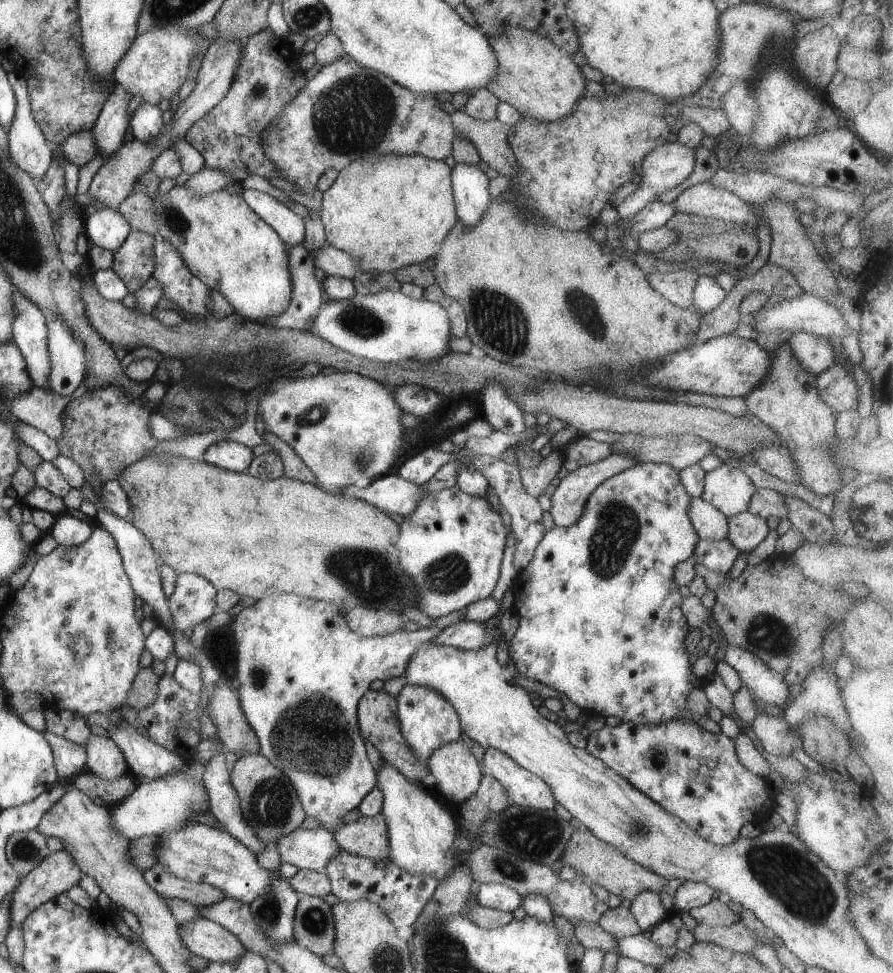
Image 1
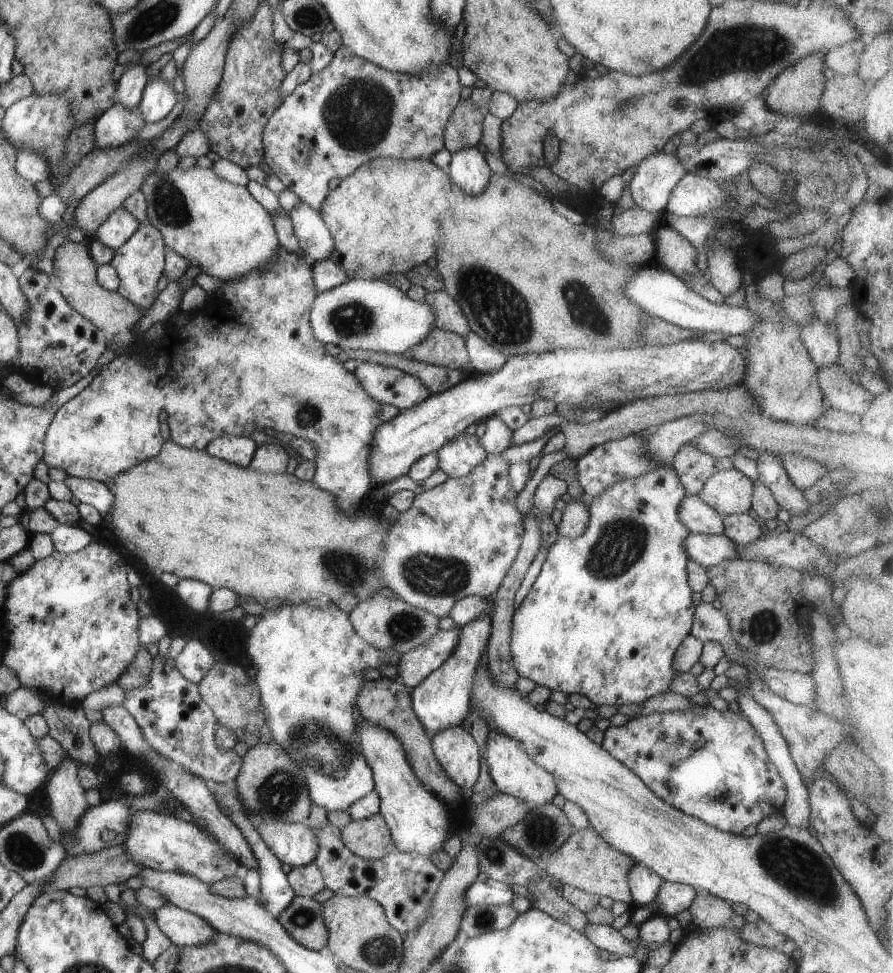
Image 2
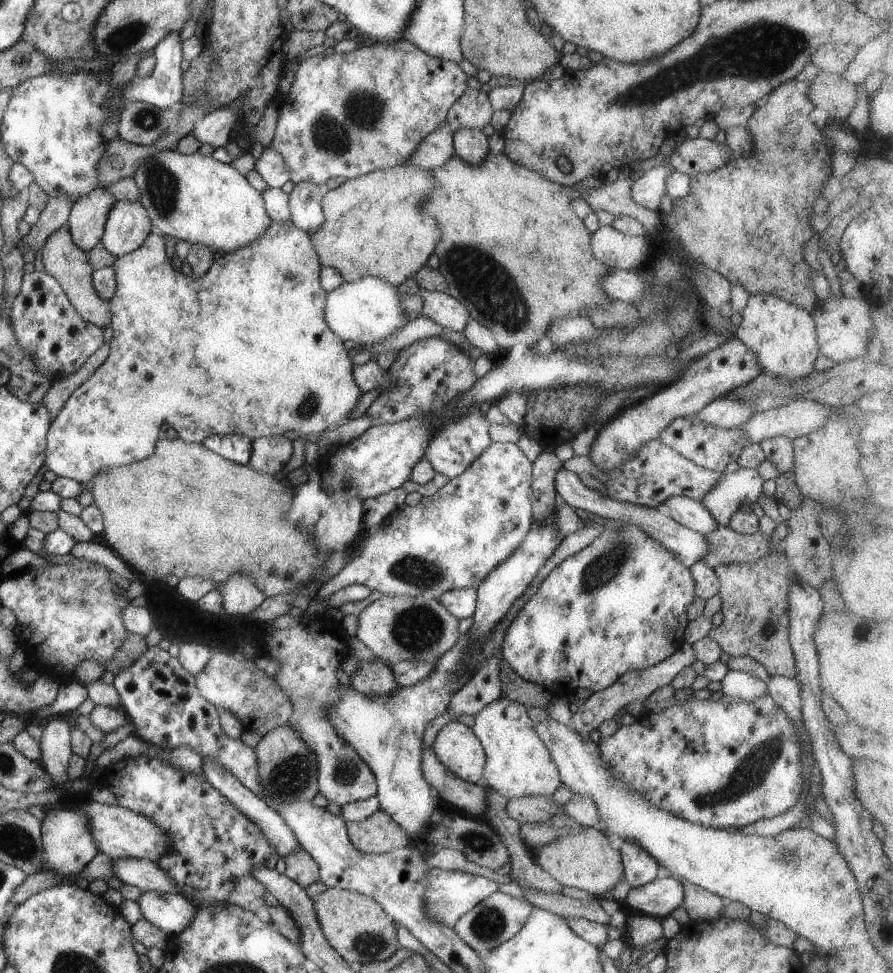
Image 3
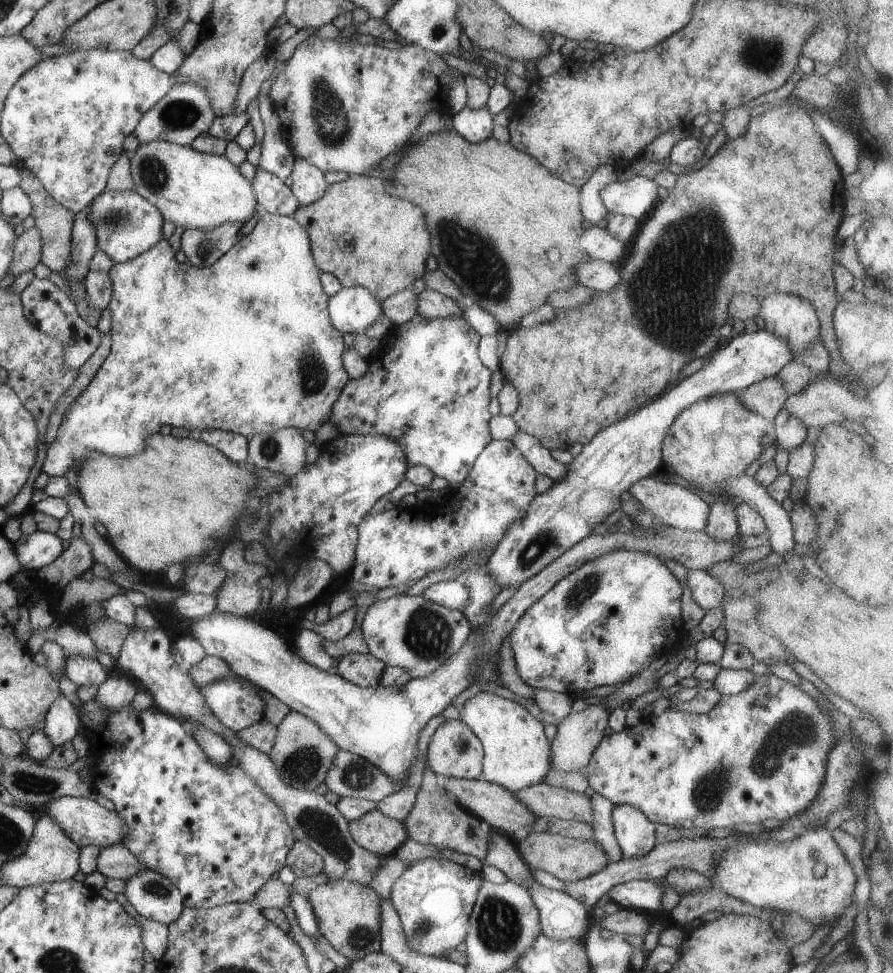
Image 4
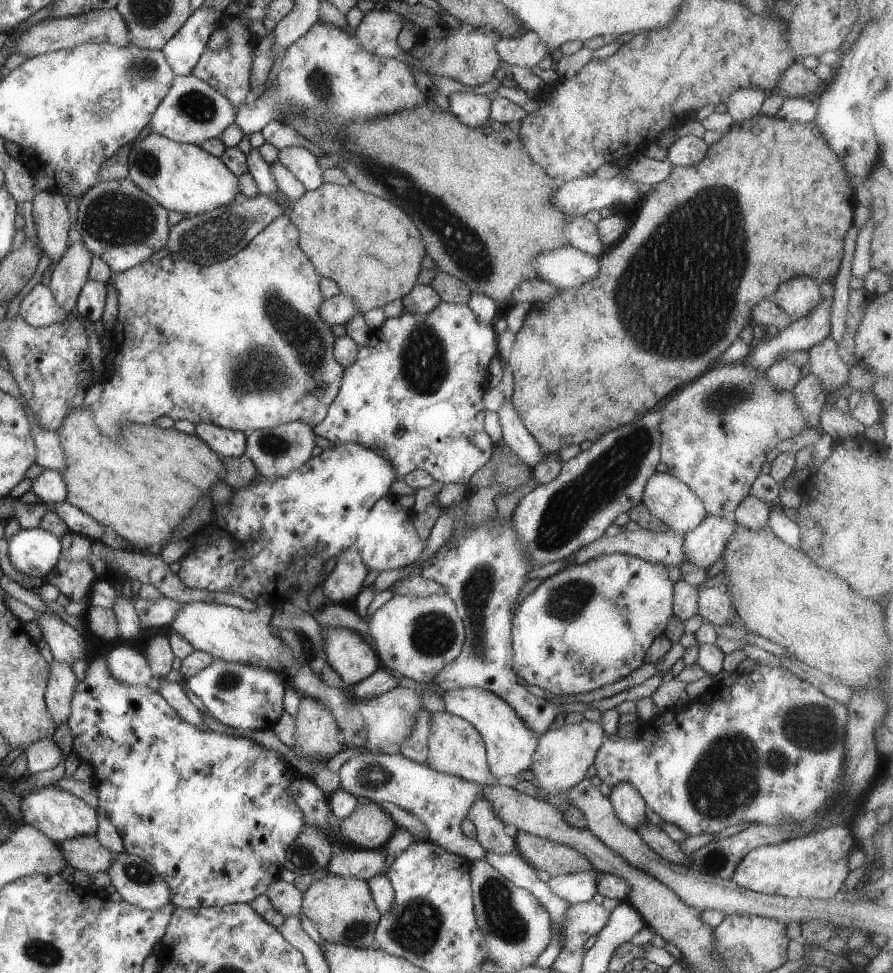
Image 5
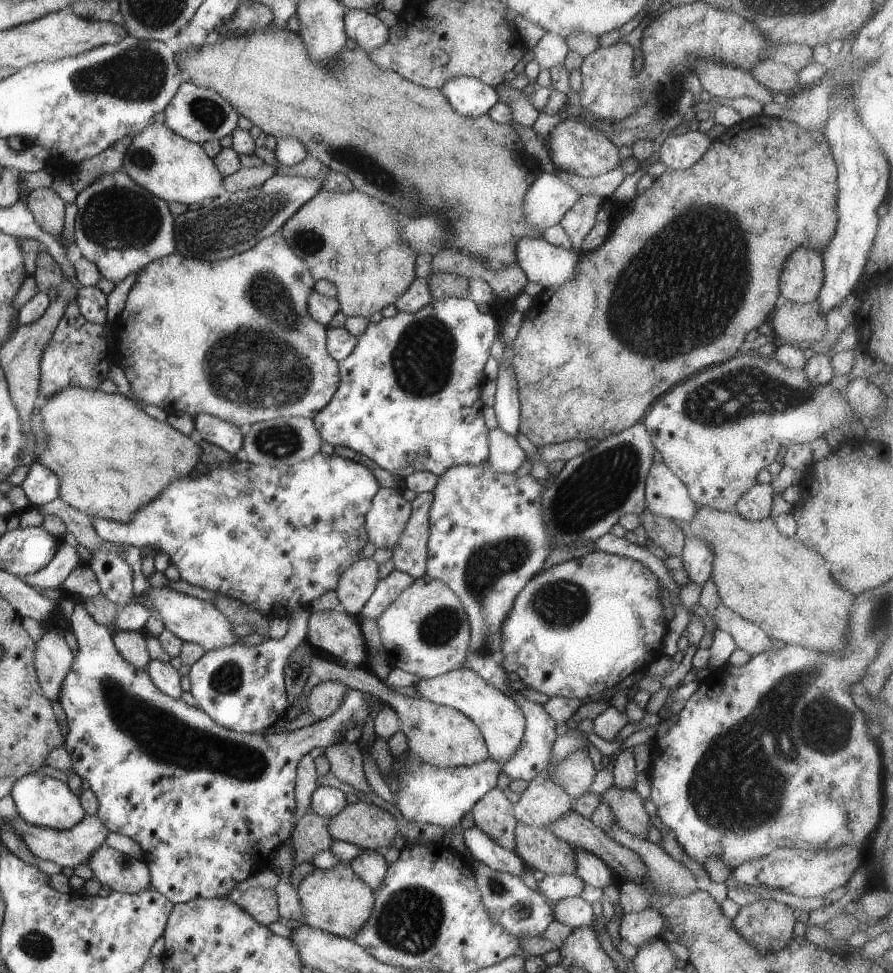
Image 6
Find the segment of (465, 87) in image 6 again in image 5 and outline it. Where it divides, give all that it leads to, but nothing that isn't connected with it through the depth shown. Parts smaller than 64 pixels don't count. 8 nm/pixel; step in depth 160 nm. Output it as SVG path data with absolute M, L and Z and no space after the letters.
M454 92L449 95L449 111L470 128L481 127L489 120L492 96L474 92Z

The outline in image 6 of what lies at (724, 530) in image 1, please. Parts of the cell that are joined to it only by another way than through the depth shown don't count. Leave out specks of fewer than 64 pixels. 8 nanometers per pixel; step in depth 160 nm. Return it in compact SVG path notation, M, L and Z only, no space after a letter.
M653 462L645 481L645 503L652 514L685 523L694 518L699 506L665 462Z

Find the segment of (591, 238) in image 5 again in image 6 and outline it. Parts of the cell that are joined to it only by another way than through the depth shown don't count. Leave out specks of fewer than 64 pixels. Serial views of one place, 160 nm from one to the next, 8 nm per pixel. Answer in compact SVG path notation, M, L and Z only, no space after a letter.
M599 196L580 197L560 219L559 225L569 234L574 250L581 252L584 237L598 222L596 213L602 202Z

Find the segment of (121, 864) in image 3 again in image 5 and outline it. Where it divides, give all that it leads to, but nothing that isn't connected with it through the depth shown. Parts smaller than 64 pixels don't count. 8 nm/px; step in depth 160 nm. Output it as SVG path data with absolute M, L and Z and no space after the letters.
M95 835L77 836L58 844L67 866L72 866L75 870L84 870L89 875L95 872L107 872L116 856L107 851Z

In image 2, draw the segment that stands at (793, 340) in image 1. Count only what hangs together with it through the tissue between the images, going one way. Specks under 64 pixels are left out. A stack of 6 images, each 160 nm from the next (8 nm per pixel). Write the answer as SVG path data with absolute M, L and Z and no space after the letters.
M815 316L810 324L801 328L800 340L818 369L838 364L843 347L839 344L838 326L835 322L826 324Z

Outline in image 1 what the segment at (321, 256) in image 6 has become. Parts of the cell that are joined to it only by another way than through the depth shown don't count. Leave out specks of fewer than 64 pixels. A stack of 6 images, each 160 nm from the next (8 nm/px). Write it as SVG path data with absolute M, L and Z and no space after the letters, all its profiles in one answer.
M370 155L342 168L334 184L322 196L319 212L327 245L350 254L363 273L394 273L412 264L426 263L438 255L440 244L456 226L452 170L443 161L421 155Z

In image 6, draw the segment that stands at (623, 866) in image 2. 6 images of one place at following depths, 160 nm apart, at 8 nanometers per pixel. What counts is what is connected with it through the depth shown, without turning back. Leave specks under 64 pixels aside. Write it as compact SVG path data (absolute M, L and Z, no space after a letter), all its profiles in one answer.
M524 823L515 826L515 853L532 871L540 870L547 875L574 875L576 872L575 850L571 844L558 838L548 827L539 829Z

